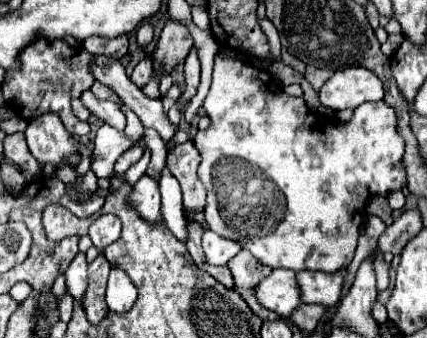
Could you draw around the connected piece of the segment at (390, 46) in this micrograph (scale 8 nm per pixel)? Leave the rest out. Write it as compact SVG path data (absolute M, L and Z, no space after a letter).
M389 34L388 39L381 45L381 51L388 57L392 57L400 47L404 37L402 34Z

